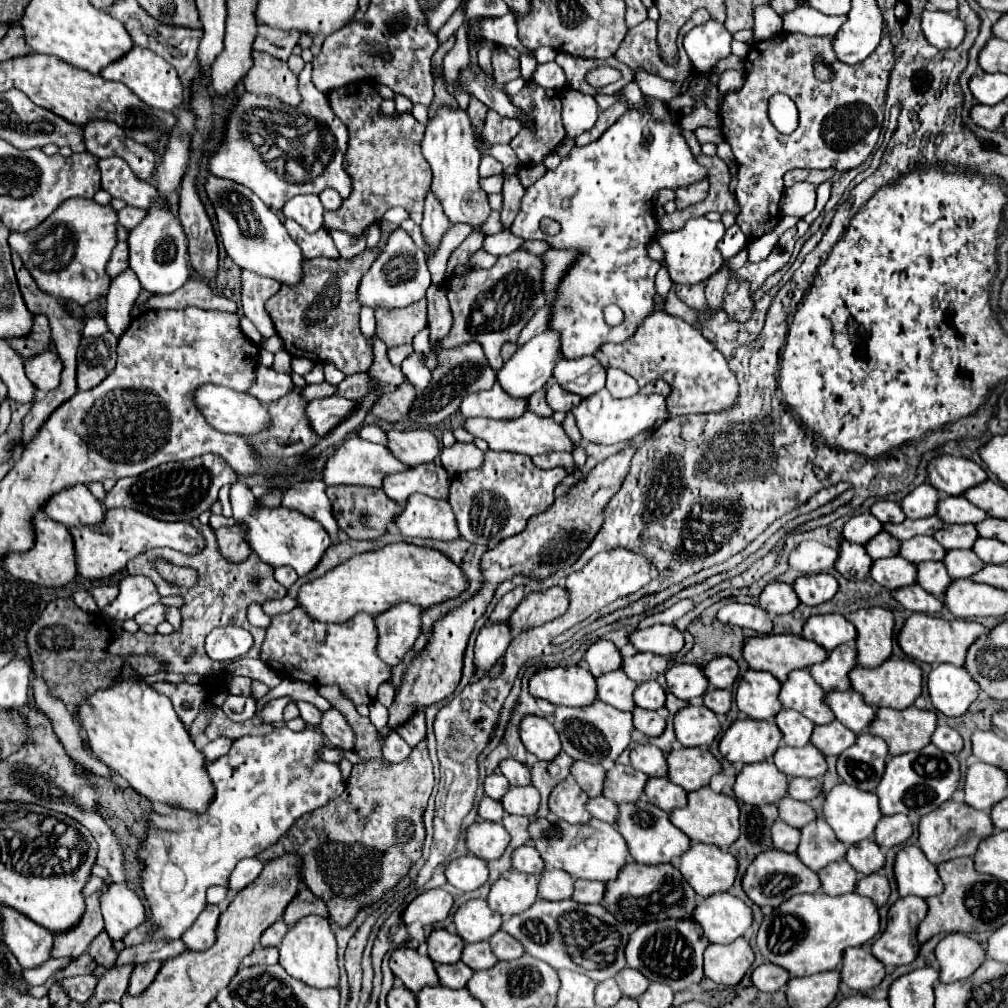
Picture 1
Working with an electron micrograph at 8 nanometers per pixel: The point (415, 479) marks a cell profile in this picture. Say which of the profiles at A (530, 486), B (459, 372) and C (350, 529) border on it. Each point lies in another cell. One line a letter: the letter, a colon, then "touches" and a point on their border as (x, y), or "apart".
A: touches (449, 487)
B: apart
C: touches (390, 498)

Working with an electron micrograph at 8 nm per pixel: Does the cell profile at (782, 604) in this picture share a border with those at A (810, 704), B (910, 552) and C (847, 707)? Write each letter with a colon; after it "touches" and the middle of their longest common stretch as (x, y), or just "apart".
A: apart
B: apart
C: apart

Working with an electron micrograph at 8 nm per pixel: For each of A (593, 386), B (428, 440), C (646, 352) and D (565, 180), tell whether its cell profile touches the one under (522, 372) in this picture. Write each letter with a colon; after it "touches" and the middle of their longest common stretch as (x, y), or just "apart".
A: touches (552, 370)
B: apart
C: apart
D: touches (558, 338)

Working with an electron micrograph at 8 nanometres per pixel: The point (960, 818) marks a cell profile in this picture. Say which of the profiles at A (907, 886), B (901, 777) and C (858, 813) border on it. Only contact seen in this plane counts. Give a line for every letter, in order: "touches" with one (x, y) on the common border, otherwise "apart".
A: touches (925, 855)
B: touches (936, 808)
C: apart

